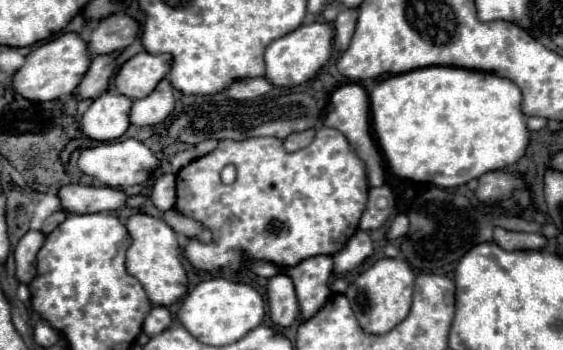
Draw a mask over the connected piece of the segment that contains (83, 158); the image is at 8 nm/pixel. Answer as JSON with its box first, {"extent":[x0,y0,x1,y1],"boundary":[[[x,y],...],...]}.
{"extent":[78,138,158,188],"boundary":[[[126,138],[126,140],[98,144],[94,148],[84,148],[78,158],[78,168],[84,174],[100,180],[102,184],[116,188],[116,186],[144,184],[150,178],[150,174],[158,168],[158,160],[142,142],[138,142],[134,138]]]}

